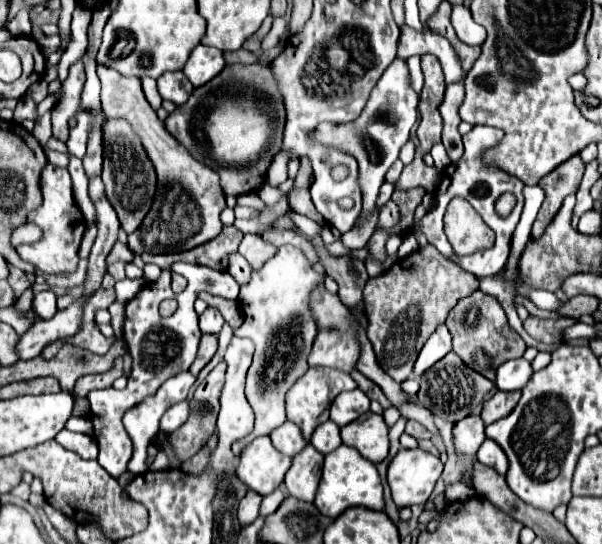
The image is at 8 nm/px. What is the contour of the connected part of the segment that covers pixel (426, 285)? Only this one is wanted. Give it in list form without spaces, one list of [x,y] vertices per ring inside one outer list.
[[[431,244],[415,250],[407,258],[397,260],[383,274],[369,278],[363,290],[363,300],[369,314],[367,338],[373,344],[379,366],[395,382],[407,380],[413,374],[413,364],[419,350],[433,330],[445,322],[459,298],[469,296],[477,288],[479,280],[473,274],[441,256]]]

